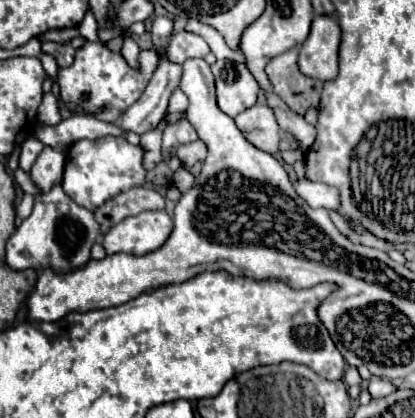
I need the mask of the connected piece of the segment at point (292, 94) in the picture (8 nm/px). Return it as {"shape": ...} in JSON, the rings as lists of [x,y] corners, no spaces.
{"shape":[[[292,48],[266,64],[268,80],[278,94],[294,112],[304,116],[310,106],[318,106],[322,82],[304,76],[298,70],[298,48]]]}

